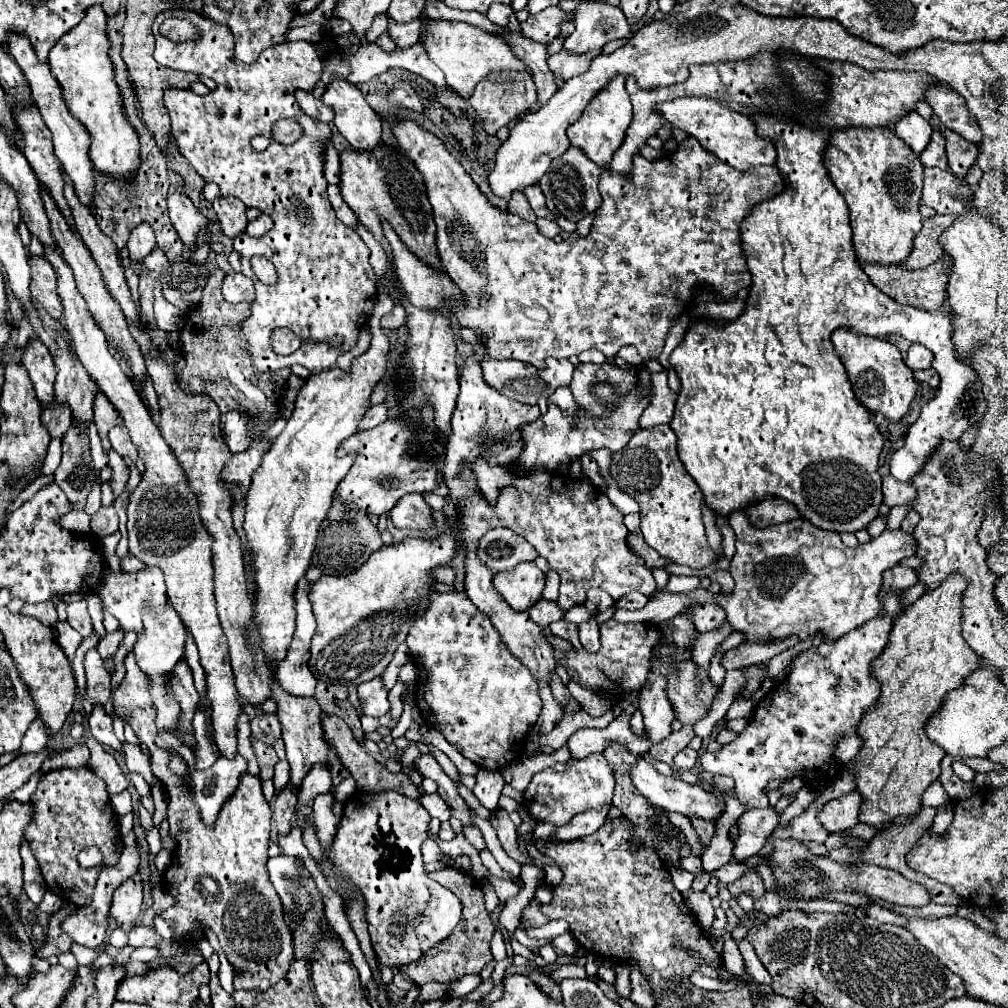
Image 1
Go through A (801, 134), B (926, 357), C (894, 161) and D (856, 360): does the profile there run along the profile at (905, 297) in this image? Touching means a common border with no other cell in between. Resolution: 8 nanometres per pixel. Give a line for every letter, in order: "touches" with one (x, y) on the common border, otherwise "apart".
A: touches (893, 298)
B: apart
C: touches (880, 263)
D: apart

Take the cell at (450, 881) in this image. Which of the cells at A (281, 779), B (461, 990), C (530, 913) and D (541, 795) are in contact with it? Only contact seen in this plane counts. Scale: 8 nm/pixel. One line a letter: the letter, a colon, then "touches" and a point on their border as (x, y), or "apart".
A: apart
B: touches (463, 976)
C: apart
D: apart

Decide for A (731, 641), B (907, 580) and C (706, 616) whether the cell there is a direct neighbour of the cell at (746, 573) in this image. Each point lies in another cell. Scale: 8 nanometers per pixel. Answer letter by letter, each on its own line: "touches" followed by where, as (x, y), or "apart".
A: touches (739, 632)
B: touches (883, 572)
C: touches (721, 609)

